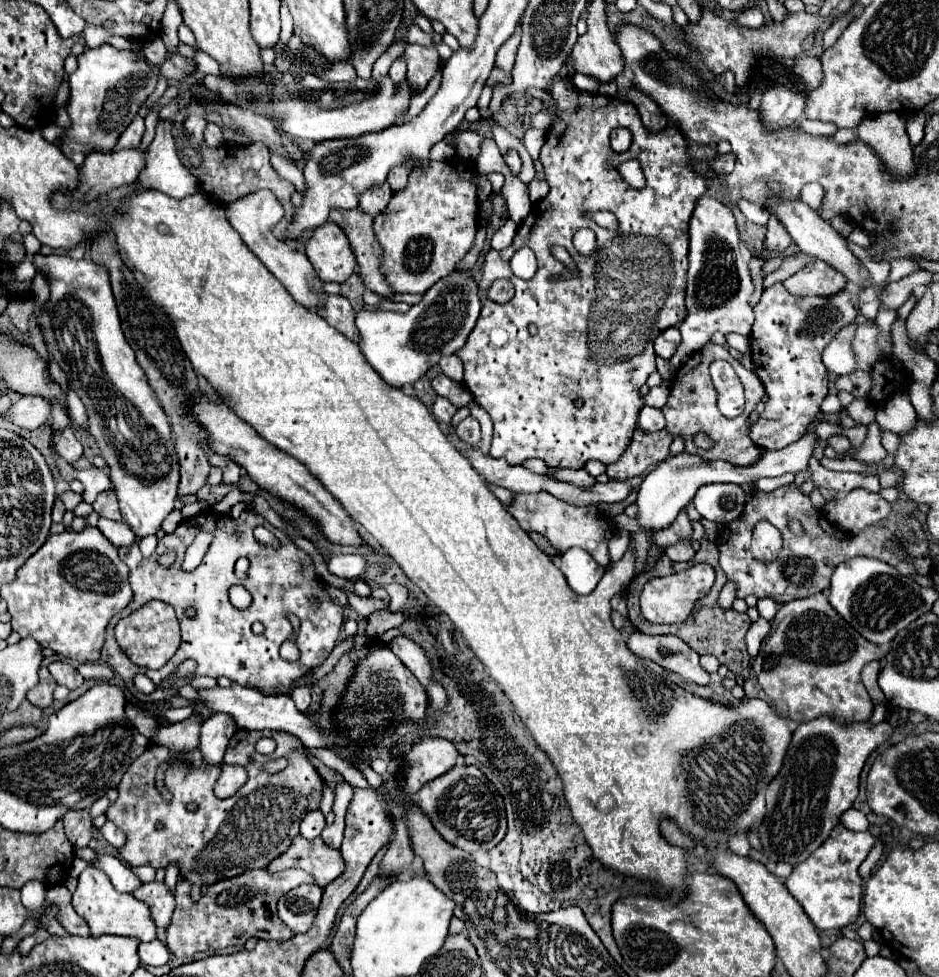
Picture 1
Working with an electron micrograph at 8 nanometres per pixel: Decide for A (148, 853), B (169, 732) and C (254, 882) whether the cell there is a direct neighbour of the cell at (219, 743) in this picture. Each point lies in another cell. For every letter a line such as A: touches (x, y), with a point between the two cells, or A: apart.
A: touches (205, 761)
B: touches (199, 734)
C: apart

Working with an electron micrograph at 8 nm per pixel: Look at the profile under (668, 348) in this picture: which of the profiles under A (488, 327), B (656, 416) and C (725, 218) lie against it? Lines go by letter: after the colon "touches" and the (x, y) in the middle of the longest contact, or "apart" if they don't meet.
A: touches (658, 335)
B: apart
C: touches (680, 342)

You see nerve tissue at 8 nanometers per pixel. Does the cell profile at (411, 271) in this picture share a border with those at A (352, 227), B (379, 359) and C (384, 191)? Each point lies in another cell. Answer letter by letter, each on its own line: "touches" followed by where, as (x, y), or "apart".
A: touches (382, 257)
B: touches (438, 280)
C: touches (386, 206)

